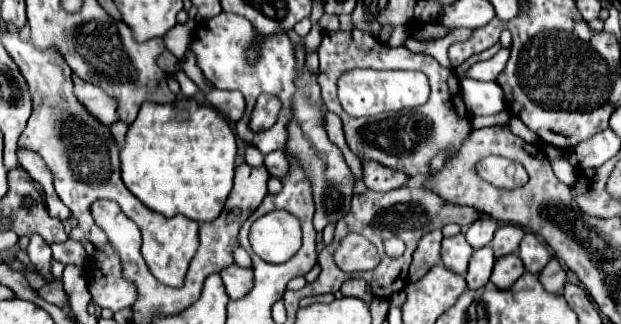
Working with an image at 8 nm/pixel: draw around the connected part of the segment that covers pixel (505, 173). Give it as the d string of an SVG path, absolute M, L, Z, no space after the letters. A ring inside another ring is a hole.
M487 156L483 160L479 160L477 164L477 174L487 180L489 184L497 186L497 188L519 188L527 182L527 172L525 168L515 162L515 160L507 160L503 156Z

